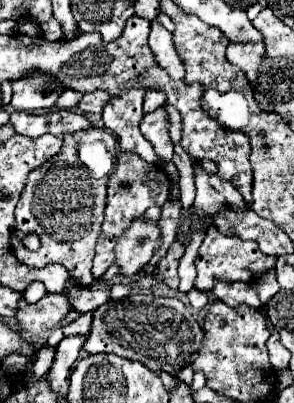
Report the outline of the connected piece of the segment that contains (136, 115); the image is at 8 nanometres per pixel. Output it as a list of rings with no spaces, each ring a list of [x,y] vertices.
[[[128,87],[120,95],[114,95],[104,111],[102,119],[108,129],[114,131],[118,137],[118,145],[122,151],[132,151],[140,155],[148,163],[158,163],[158,155],[154,153],[152,145],[144,139],[144,135],[138,129],[138,123],[142,119],[142,103],[144,103],[146,89],[144,87]]]

